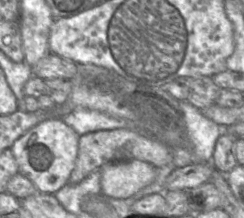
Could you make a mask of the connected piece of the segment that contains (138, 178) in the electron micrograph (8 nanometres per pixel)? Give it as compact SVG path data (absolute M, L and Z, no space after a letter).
M140 160L109 162L100 171L102 193L116 199L131 197L157 177L157 168Z

